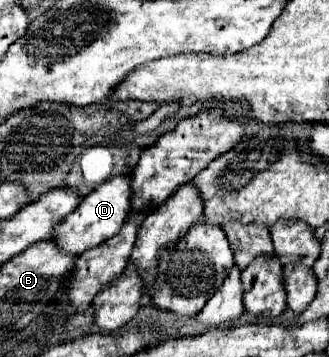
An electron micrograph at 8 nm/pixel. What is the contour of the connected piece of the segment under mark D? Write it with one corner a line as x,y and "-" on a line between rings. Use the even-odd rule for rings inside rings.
116,175
108,181
100,183
90,195
86,195
76,211
72,211
60,225
60,229
54,231
54,241
68,253
80,255
86,249
92,249
100,243
104,243
108,237
116,235
118,229
124,225
130,205
132,205
132,177
130,175

